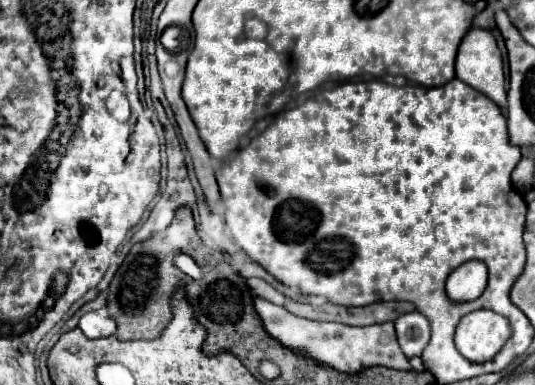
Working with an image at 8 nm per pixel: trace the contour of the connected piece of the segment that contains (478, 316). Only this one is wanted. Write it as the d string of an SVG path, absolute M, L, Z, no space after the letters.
M478 310L466 314L456 328L456 348L470 362L492 360L512 336L512 326L504 316Z

